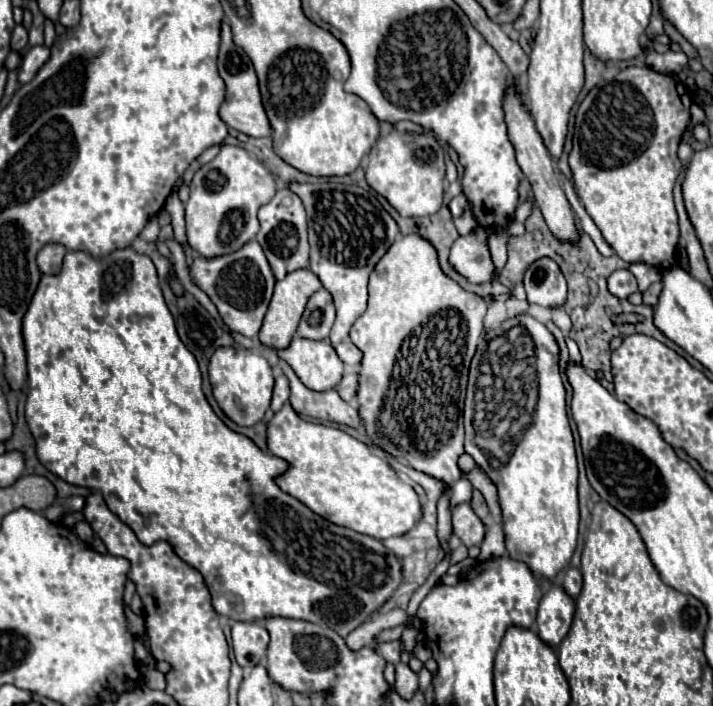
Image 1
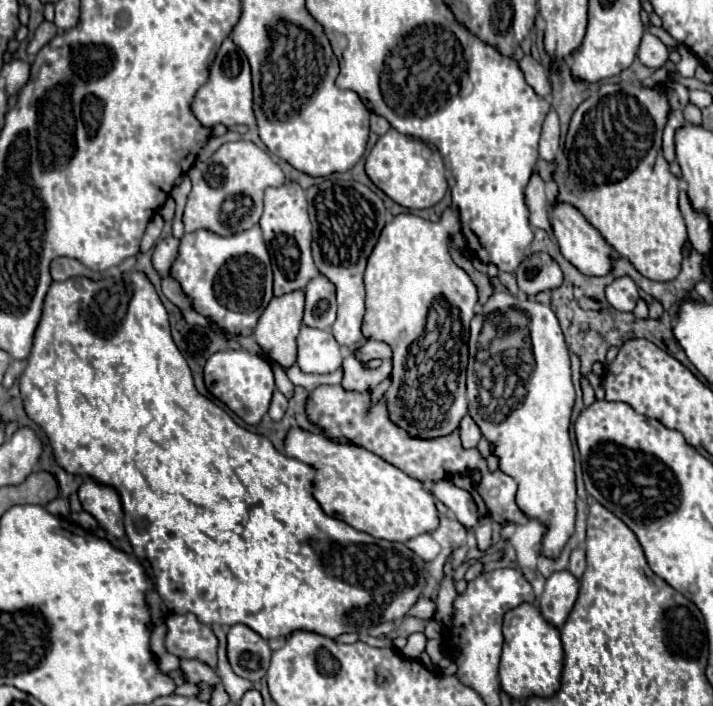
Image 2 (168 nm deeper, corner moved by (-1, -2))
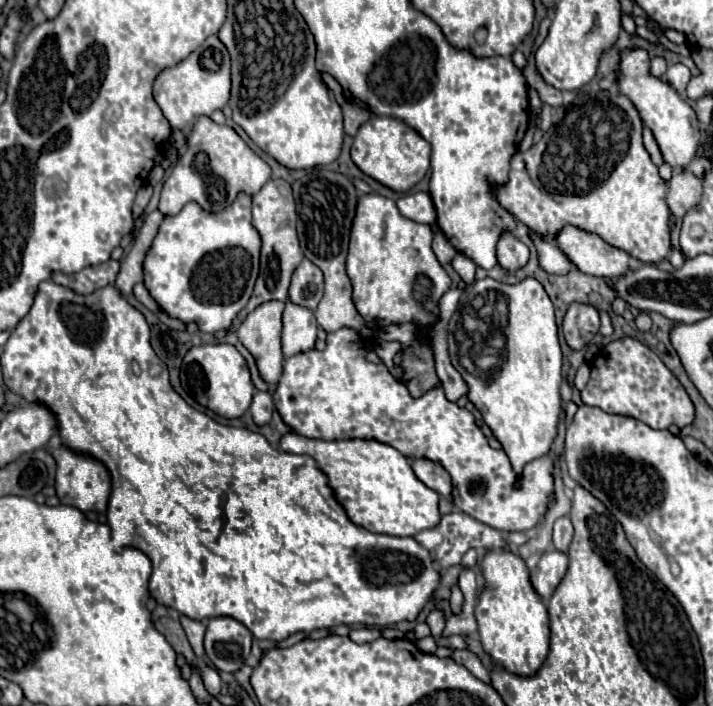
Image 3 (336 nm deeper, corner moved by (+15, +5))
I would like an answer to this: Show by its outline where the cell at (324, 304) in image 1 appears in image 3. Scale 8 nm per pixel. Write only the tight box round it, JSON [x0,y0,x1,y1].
[288,259,324,311]

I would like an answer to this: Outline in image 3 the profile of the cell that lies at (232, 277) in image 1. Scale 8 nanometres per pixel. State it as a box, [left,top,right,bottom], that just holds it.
[144,195,260,333]

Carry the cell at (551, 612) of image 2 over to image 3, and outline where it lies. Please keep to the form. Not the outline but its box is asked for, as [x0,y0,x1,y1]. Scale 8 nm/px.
[530,551,568,601]

